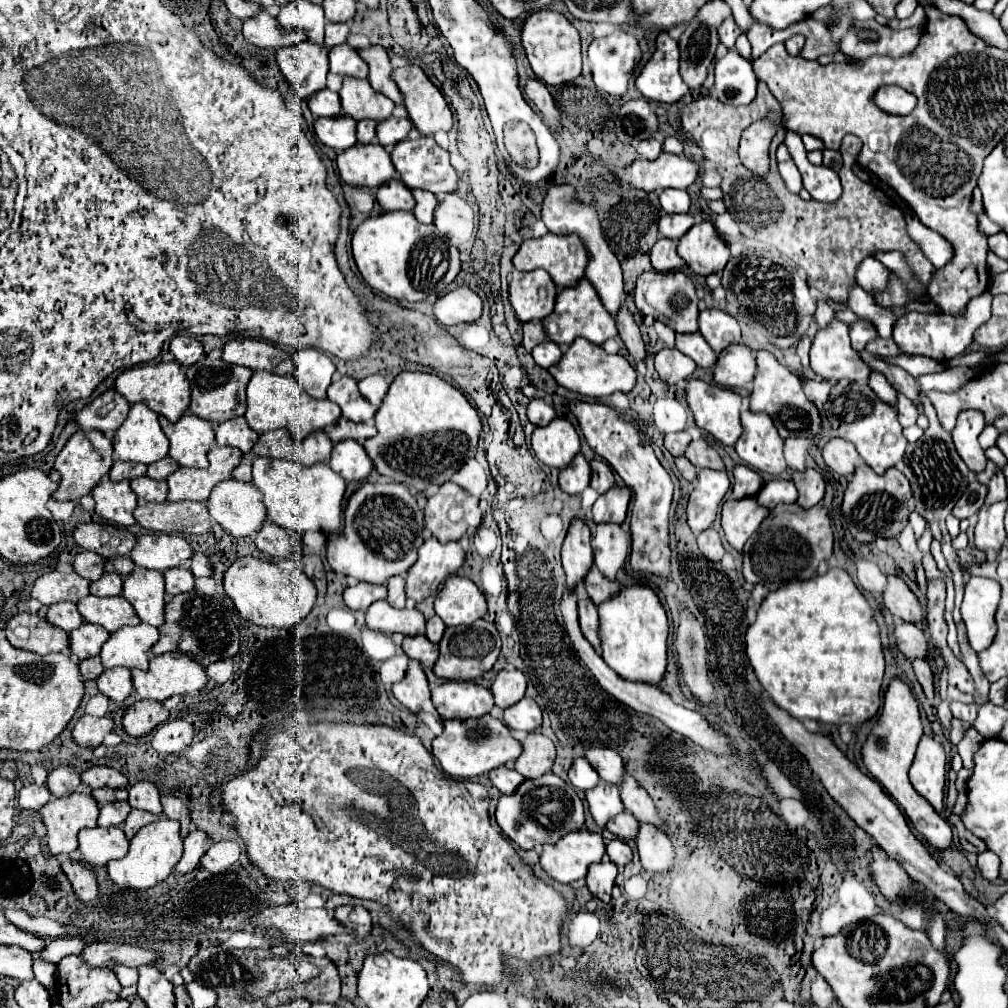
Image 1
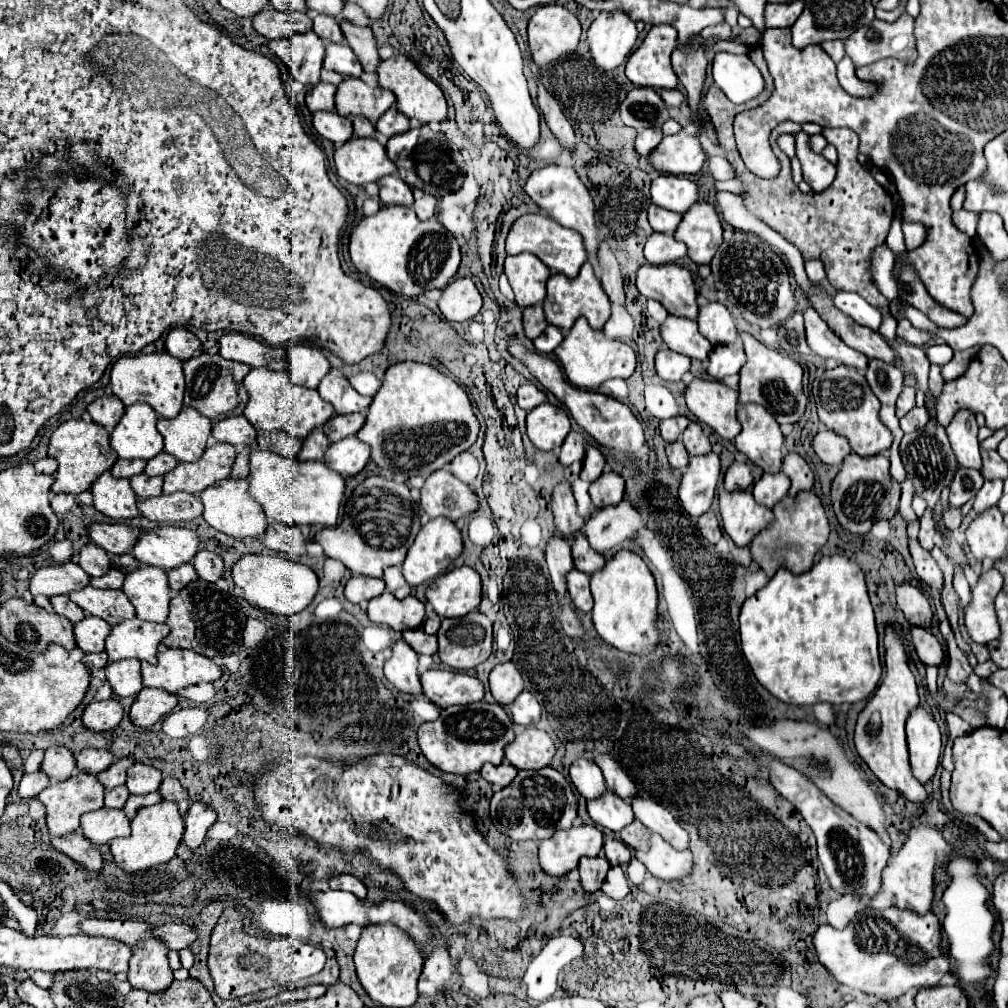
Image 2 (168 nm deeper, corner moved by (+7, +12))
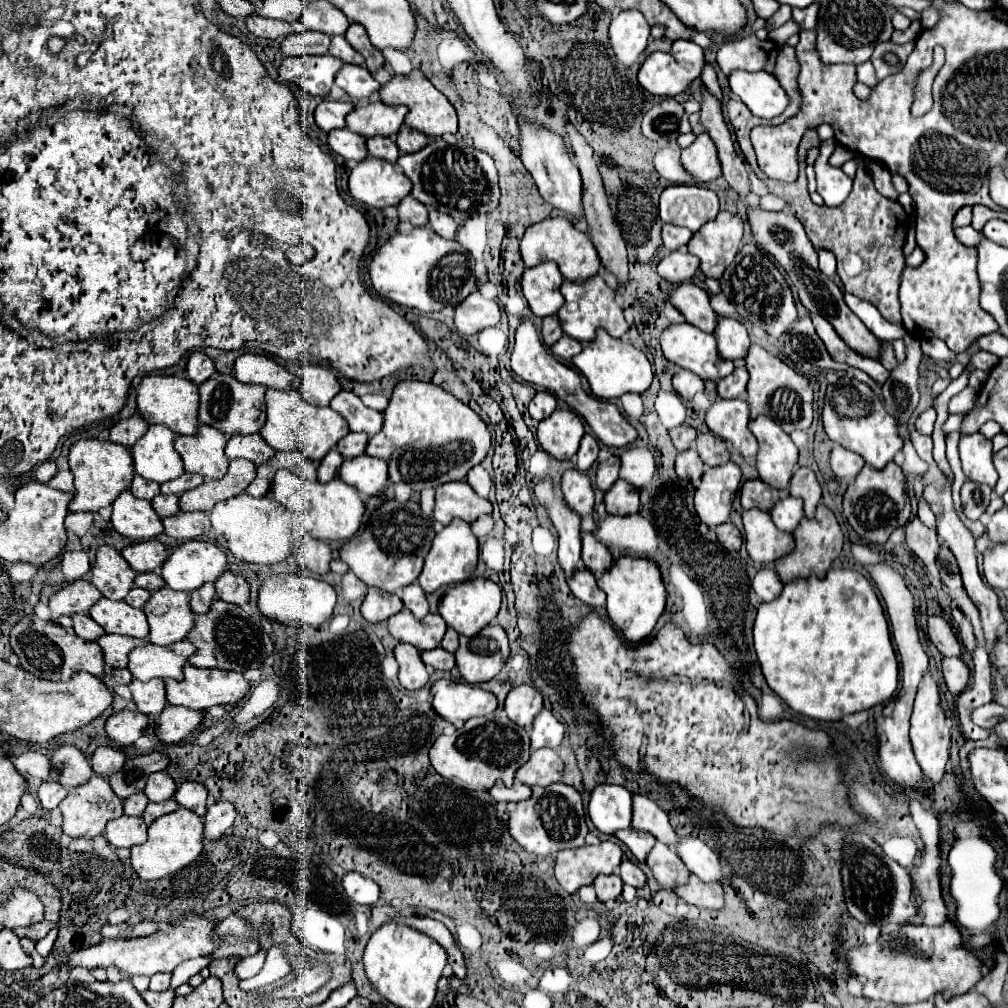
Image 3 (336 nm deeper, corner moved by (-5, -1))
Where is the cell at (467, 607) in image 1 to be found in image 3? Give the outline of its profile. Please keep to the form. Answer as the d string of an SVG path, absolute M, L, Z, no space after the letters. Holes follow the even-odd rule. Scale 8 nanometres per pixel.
M484 577L468 579L464 583L452 585L446 591L444 599L440 601L440 615L444 617L444 621L448 623L448 627L452 627L454 631L458 631L460 635L474 637L476 633L480 633L482 627L486 627L498 615L500 599L502 599L502 589L494 581L484 579Z

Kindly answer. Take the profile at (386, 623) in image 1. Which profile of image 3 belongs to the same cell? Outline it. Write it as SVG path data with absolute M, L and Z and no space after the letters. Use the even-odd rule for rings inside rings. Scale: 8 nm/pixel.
M402 609L400 613L392 615L388 621L388 631L404 643L412 643L418 651L436 649L448 629L446 621L440 615L428 613L424 619L412 617L408 609Z

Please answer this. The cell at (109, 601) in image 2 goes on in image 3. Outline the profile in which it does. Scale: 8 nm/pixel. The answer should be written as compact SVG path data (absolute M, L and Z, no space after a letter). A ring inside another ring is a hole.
M102 597L98 603L92 605L90 617L104 627L106 633L116 635L130 635L144 639L148 637L148 621L142 609L134 609L124 601L110 601Z

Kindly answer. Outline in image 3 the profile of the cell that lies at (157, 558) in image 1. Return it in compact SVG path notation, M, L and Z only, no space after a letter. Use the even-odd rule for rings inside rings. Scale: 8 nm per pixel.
M188 541L172 551L162 565L162 579L170 589L192 593L226 571L226 553L210 541Z

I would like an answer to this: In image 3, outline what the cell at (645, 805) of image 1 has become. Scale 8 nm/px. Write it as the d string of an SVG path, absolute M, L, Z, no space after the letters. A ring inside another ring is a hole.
M684 837L676 847L684 865L706 883L722 883L722 867L718 855L700 839Z

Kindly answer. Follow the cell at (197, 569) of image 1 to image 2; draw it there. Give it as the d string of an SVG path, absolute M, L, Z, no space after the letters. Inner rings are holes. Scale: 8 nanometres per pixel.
M200 550L194 558L192 558L192 566L198 572L198 578L206 580L206 582L216 582L218 578L222 578L222 558L210 550Z

